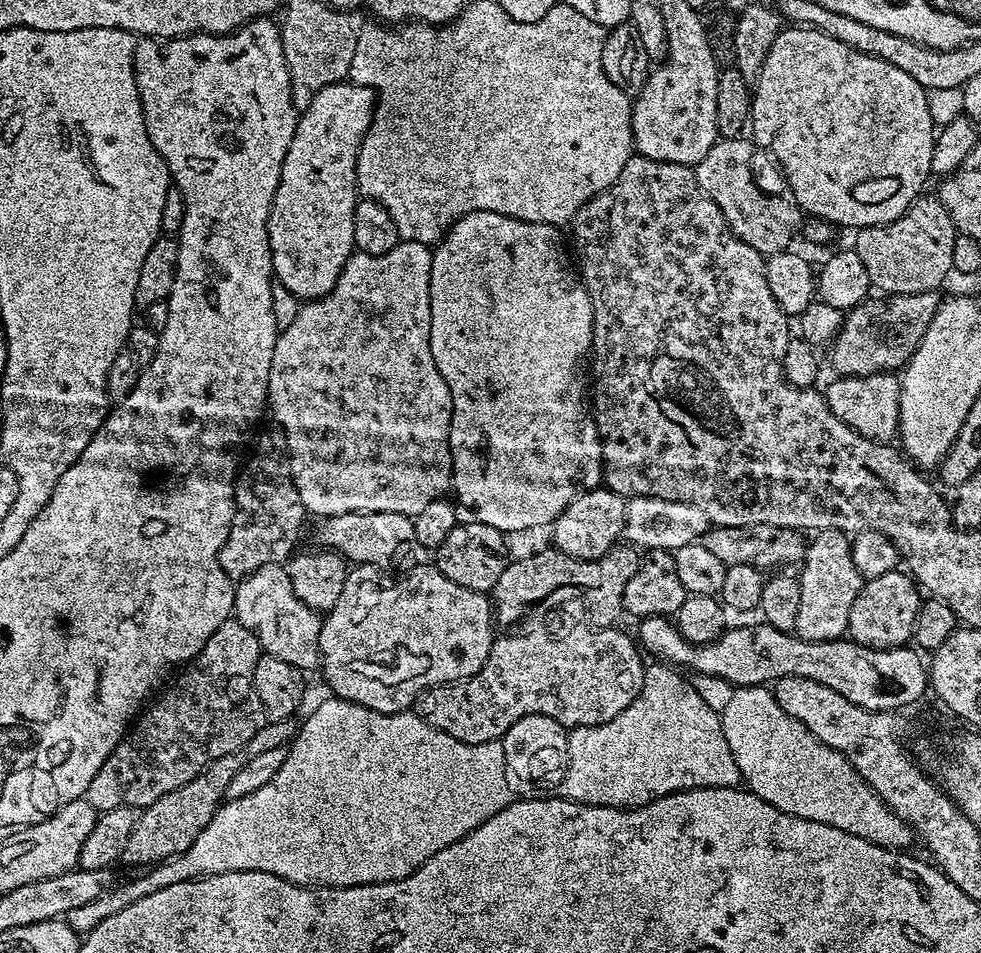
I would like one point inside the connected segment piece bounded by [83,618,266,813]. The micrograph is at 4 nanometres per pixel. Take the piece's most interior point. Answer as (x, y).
(212, 709)

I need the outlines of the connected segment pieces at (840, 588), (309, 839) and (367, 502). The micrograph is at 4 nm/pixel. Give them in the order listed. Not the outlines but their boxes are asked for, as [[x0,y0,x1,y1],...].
[[795,528,866,642],[66,699,514,934],[267,240,452,518]]

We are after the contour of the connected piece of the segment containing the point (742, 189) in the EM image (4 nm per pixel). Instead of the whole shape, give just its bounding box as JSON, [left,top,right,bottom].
[694,138,802,258]

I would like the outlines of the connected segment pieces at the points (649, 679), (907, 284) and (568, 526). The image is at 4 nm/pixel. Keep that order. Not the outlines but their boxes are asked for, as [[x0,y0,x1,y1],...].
[[566,662,741,808],[854,195,958,296],[551,486,625,558]]

